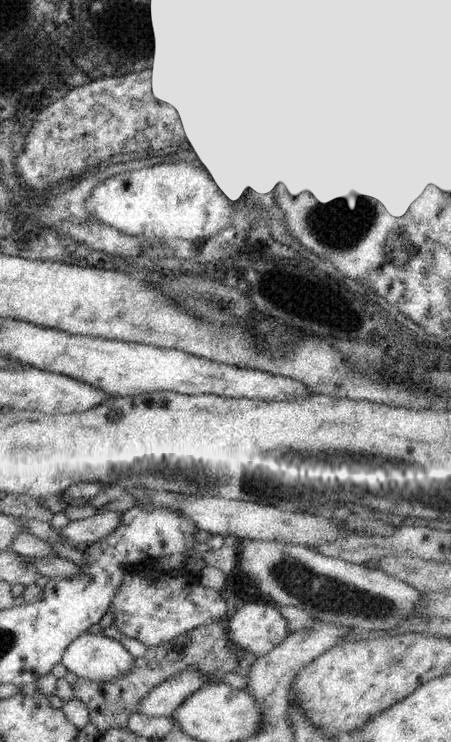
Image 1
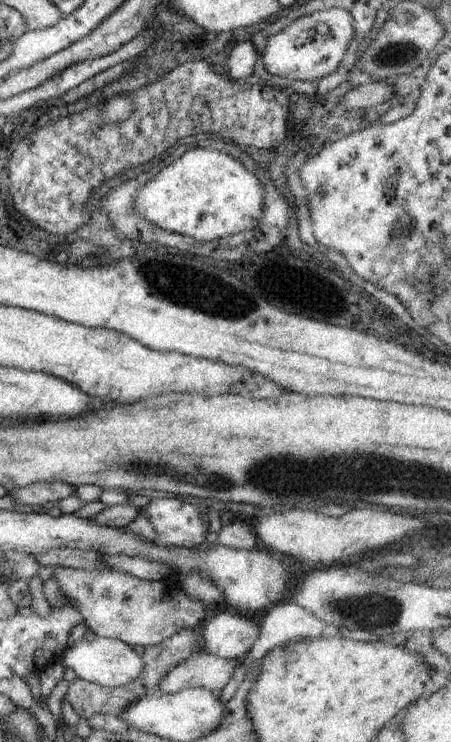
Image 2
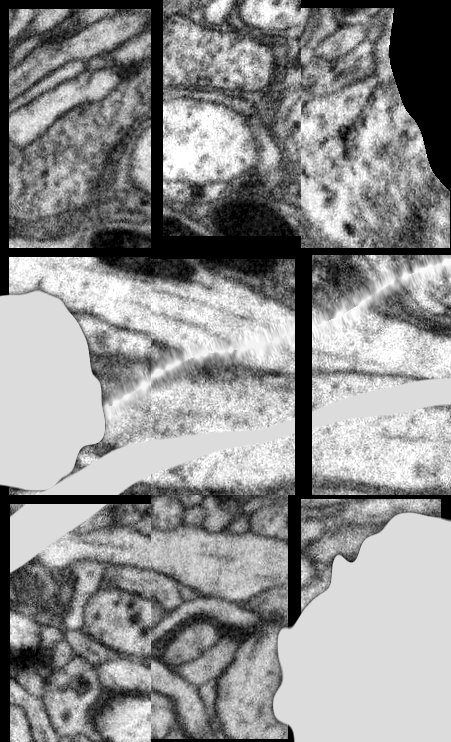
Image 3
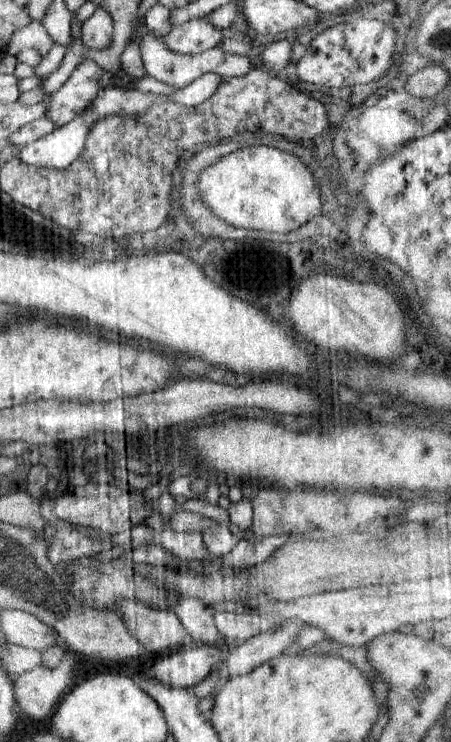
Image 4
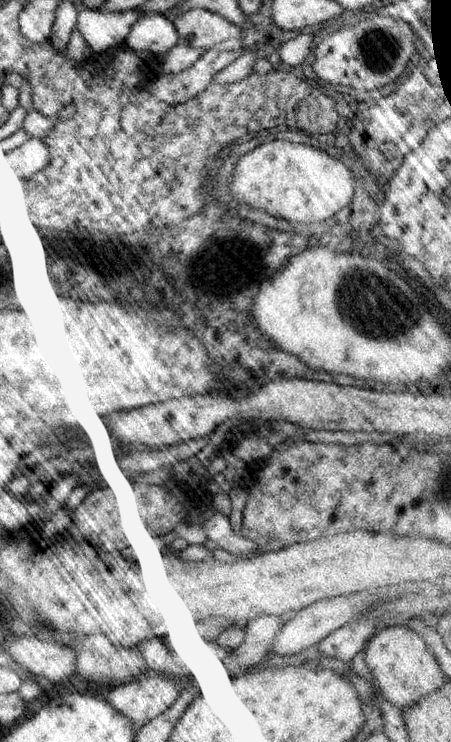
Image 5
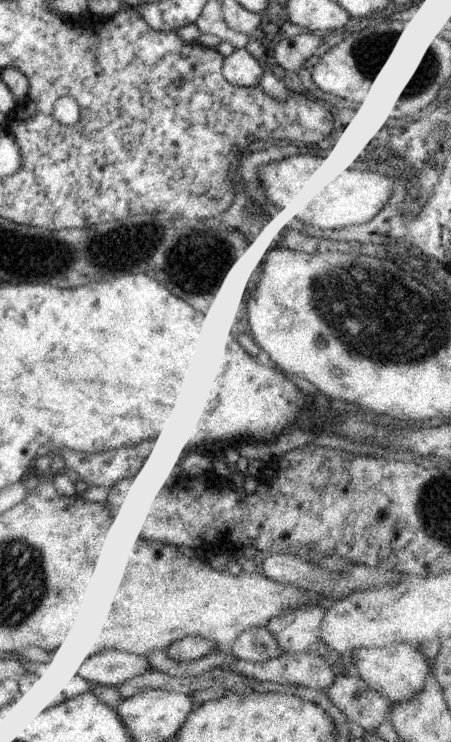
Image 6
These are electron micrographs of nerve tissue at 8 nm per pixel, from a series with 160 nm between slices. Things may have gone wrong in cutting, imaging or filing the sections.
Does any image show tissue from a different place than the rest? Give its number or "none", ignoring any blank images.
none

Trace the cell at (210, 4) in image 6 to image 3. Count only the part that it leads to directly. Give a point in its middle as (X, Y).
(105, 35)

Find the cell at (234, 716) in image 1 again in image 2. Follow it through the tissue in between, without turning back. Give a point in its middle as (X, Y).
(182, 717)

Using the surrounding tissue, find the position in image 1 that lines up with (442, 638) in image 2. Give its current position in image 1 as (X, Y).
(450, 638)

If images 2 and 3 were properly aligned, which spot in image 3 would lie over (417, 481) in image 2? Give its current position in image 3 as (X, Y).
(416, 471)

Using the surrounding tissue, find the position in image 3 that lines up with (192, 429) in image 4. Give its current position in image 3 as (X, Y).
(161, 403)

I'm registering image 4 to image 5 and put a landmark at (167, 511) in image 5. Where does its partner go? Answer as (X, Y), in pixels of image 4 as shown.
(169, 509)

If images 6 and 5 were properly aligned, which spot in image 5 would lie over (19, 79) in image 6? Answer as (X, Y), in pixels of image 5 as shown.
(16, 92)

